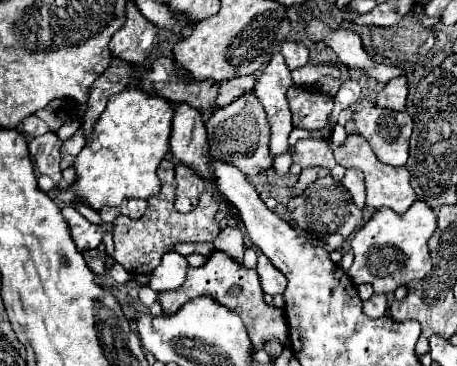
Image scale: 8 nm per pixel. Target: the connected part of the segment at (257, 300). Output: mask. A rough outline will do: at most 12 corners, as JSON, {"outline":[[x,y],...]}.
{"outline":[[223,251],[159,293],[163,315],[207,295],[239,313],[255,349],[287,343],[283,309],[263,301],[255,269]]}

